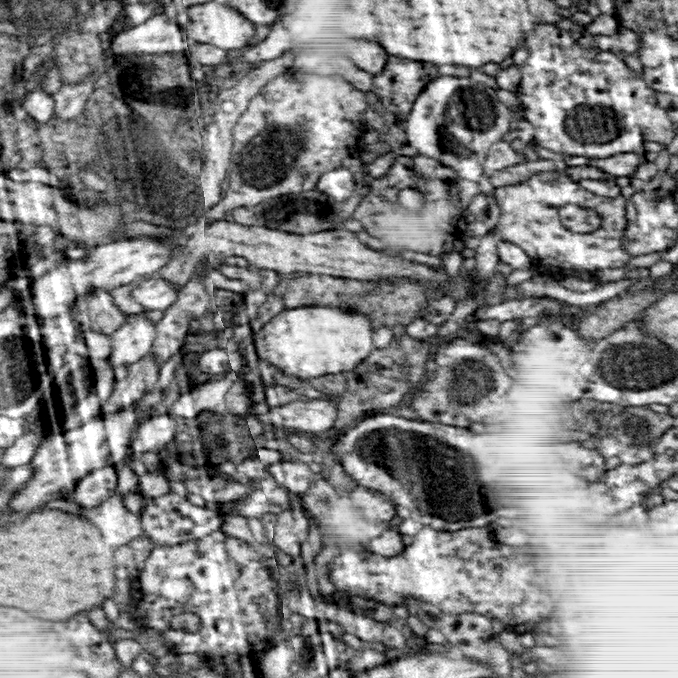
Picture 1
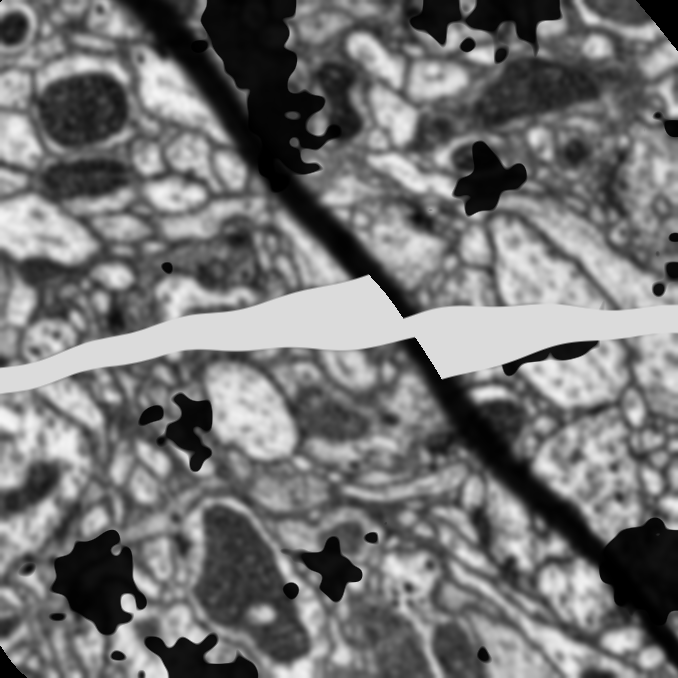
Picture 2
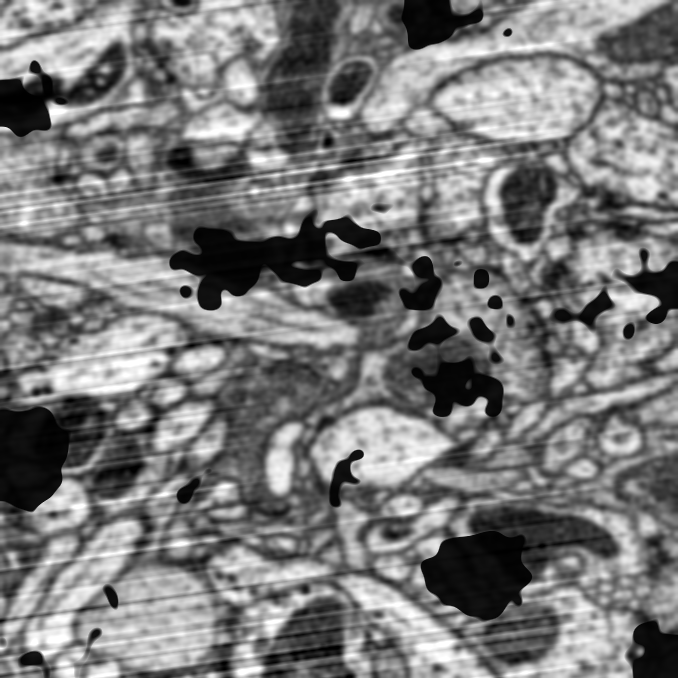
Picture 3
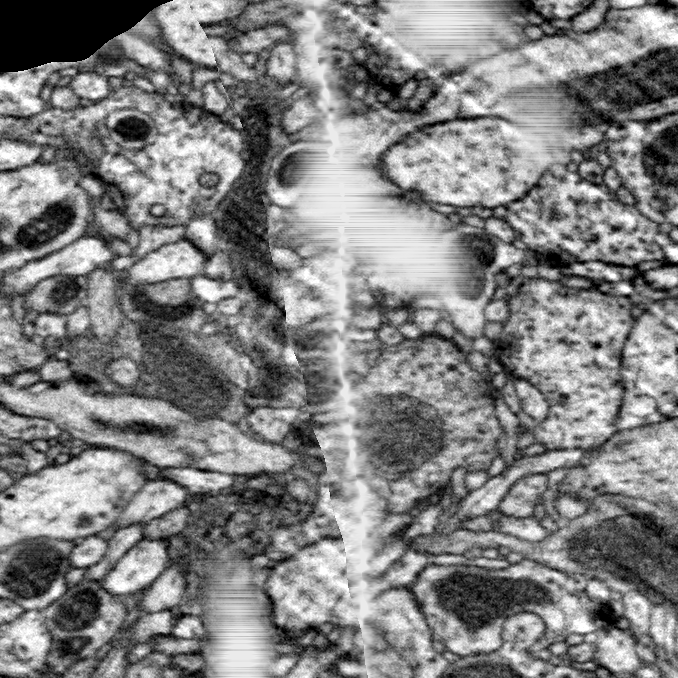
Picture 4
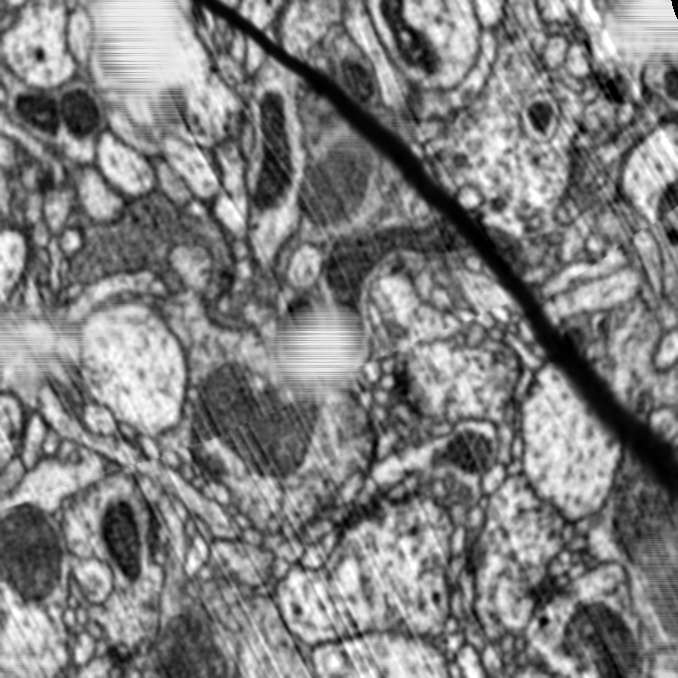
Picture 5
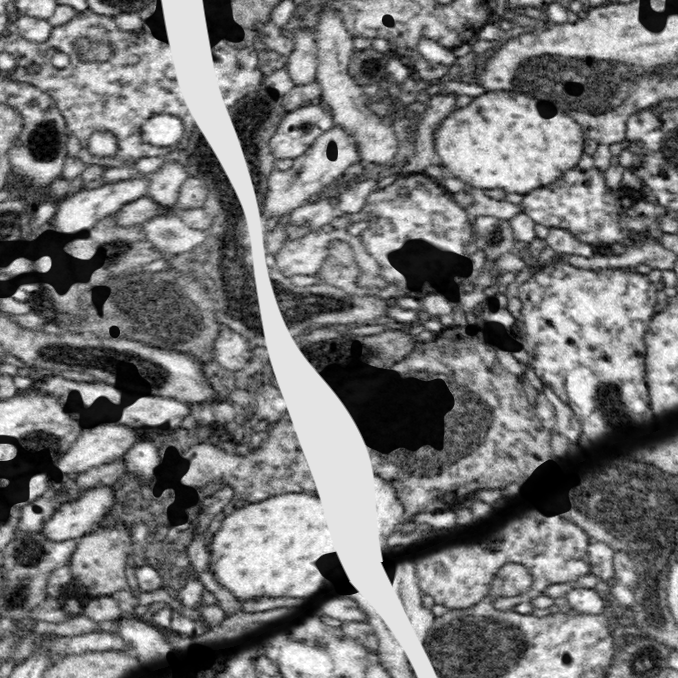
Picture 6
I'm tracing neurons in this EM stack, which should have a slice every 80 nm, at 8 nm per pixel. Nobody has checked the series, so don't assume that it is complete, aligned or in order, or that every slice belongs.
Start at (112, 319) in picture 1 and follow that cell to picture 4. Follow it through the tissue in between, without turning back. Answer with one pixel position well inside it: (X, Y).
(124, 538)

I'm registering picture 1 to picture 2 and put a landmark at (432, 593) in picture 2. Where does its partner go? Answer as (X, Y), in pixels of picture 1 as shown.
(572, 354)

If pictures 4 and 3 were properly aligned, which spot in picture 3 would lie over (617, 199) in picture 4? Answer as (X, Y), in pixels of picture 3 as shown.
(672, 138)

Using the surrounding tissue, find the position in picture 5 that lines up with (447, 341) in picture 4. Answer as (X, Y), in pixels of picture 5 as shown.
(373, 453)

